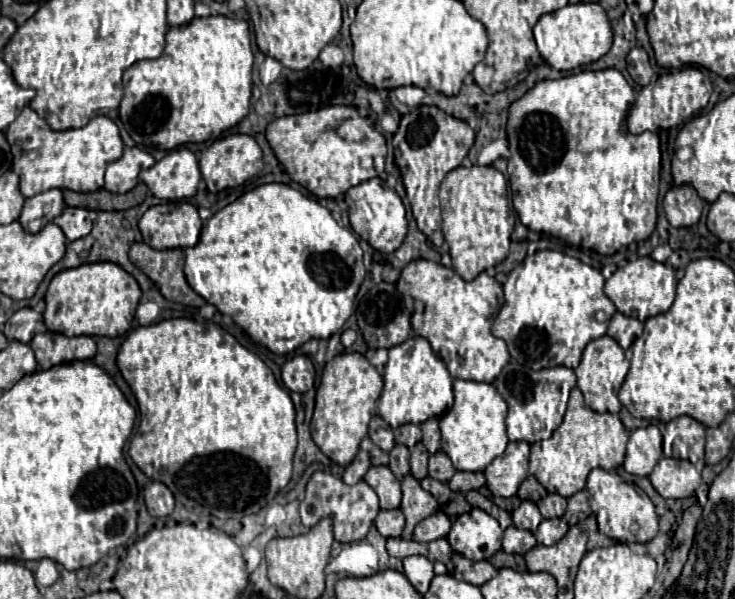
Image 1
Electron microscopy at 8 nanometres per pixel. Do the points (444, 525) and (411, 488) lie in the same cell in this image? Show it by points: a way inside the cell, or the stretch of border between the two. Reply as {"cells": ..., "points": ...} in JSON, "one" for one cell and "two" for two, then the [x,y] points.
{"cells":"two","points":[[413,538],[413,532],[416,528],[416,525],[418,525],[420,521],[427,519],[430,515],[437,513],[439,510]]}

